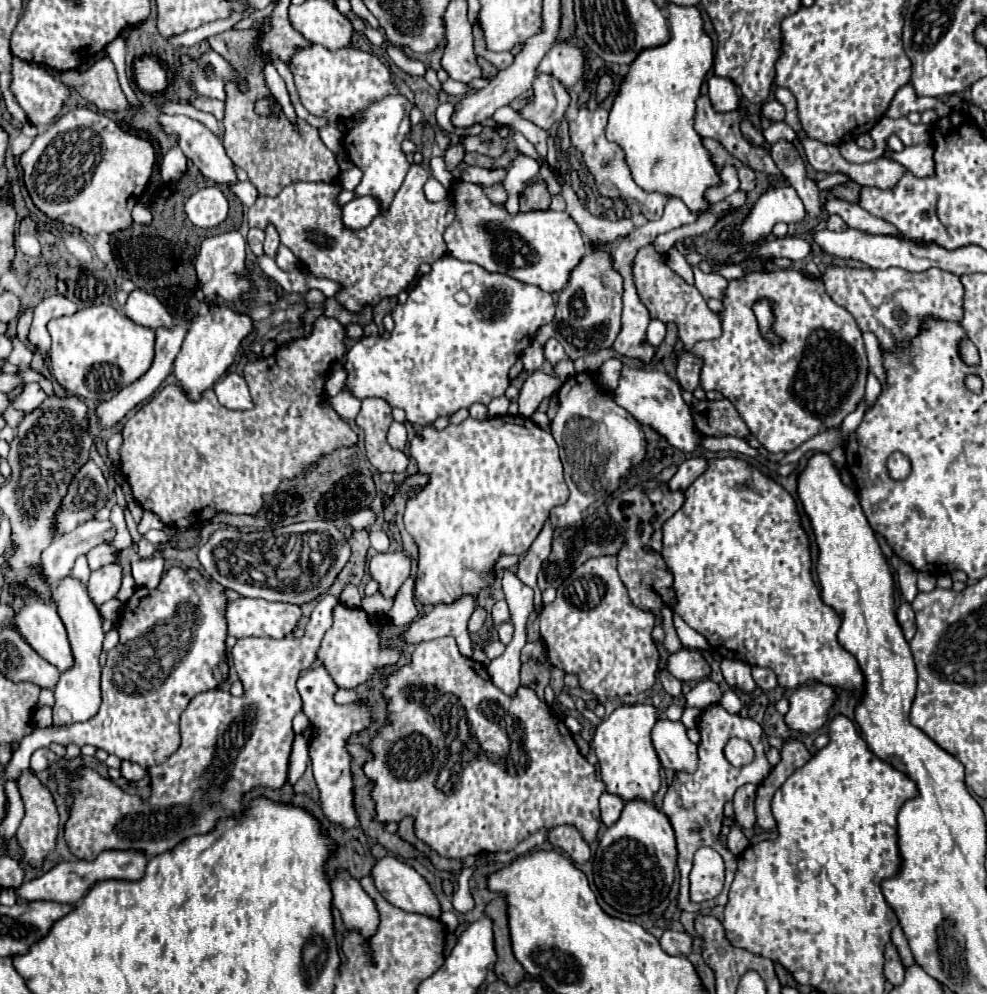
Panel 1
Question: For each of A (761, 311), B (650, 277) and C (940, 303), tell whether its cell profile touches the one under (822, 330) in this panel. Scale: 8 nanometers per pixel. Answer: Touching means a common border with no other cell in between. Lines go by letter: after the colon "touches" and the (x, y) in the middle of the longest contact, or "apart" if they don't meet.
A: touches (772, 322)
B: touches (712, 338)
C: touches (840, 305)

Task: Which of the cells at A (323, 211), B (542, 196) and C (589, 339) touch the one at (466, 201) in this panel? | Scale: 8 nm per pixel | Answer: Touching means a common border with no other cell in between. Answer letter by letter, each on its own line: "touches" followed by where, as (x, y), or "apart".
A: touches (448, 224)
B: touches (534, 208)
C: touches (572, 268)

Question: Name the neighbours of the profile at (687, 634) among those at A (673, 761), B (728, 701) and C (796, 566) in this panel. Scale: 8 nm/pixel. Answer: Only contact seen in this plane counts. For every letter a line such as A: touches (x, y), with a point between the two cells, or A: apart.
A: apart
B: apart
C: touches (694, 629)

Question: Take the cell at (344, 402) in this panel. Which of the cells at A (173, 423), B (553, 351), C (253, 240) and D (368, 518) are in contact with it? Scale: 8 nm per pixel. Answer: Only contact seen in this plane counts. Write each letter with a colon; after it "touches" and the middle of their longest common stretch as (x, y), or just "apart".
A: touches (336, 411)
B: apart
C: apart
D: apart

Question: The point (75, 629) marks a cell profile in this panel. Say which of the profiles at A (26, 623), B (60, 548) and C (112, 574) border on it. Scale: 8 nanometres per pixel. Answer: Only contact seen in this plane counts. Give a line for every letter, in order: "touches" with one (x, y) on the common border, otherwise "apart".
A: touches (67, 638)
B: touches (61, 579)
C: touches (90, 596)

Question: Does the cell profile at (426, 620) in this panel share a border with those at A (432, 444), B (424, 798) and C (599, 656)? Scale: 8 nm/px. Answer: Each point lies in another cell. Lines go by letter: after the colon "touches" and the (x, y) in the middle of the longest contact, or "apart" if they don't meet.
A: touches (452, 600)
B: touches (451, 638)
C: apart

